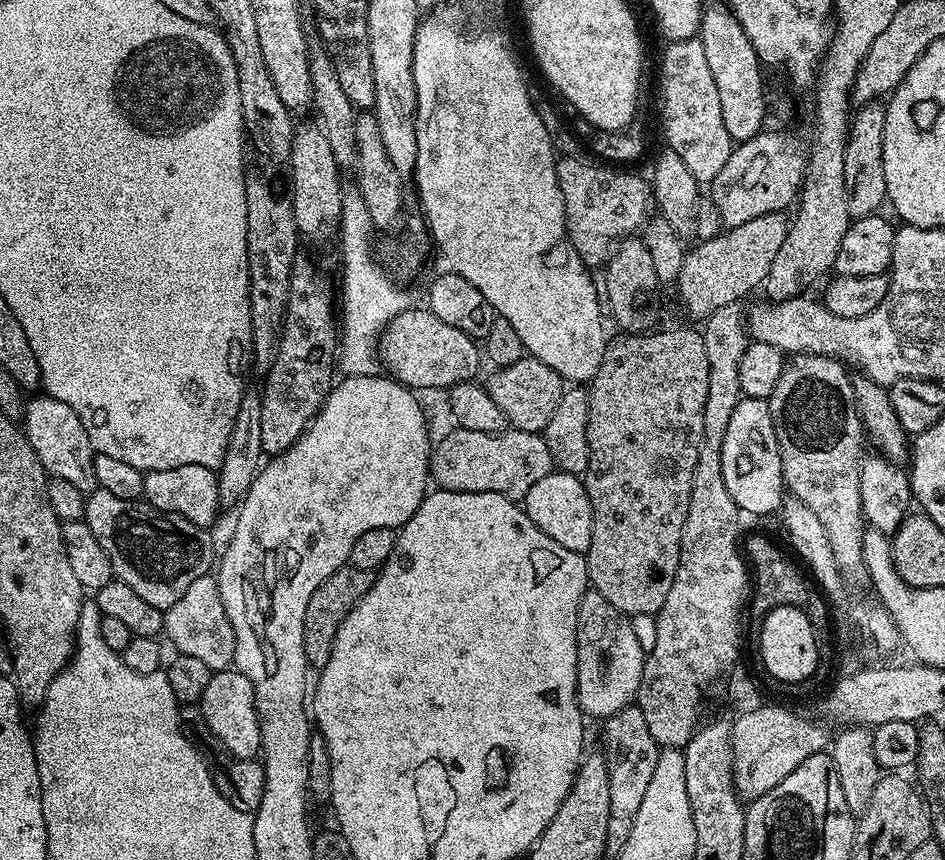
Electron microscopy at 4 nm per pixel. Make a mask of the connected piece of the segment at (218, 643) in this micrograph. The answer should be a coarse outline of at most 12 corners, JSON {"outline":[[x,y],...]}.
{"outline":[[215,575],[166,609],[163,635],[212,673],[233,667]]}

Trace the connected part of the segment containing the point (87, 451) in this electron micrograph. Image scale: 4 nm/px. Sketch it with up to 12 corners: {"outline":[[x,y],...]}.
{"outline":[[47,394],[24,405],[24,437],[51,478],[97,487],[82,418]]}

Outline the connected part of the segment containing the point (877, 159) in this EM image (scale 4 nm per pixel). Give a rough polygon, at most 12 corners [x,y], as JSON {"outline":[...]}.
{"outline":[[883,103],[850,116],[844,185],[852,218],[879,213]]}

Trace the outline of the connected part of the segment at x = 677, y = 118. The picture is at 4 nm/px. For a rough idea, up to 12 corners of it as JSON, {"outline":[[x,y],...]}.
{"outline":[[698,38],[660,64],[663,143],[699,184],[734,147]]}

